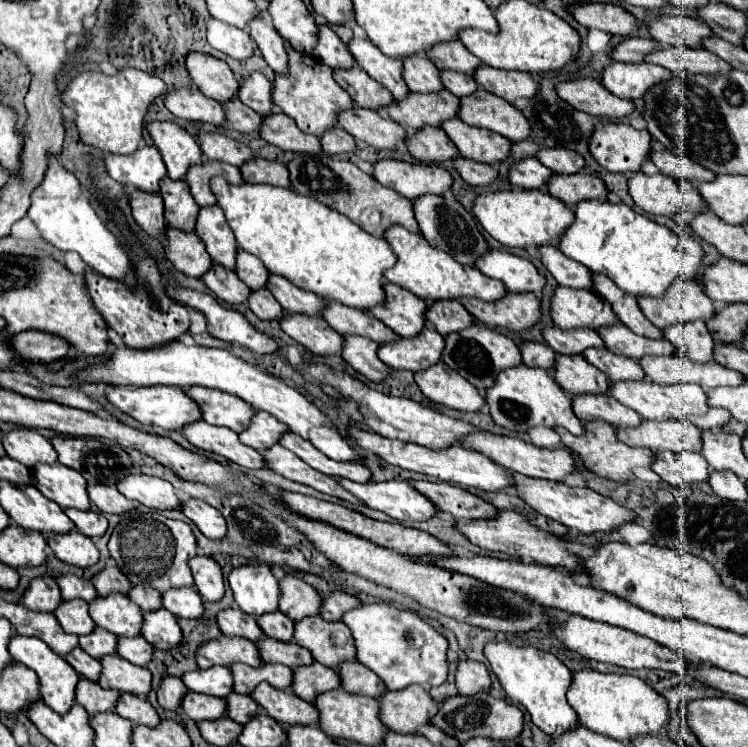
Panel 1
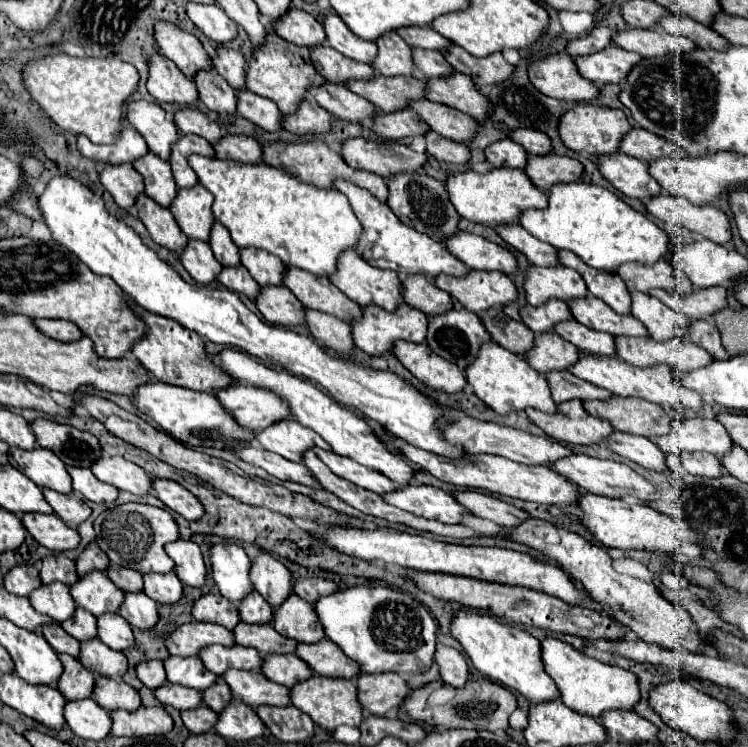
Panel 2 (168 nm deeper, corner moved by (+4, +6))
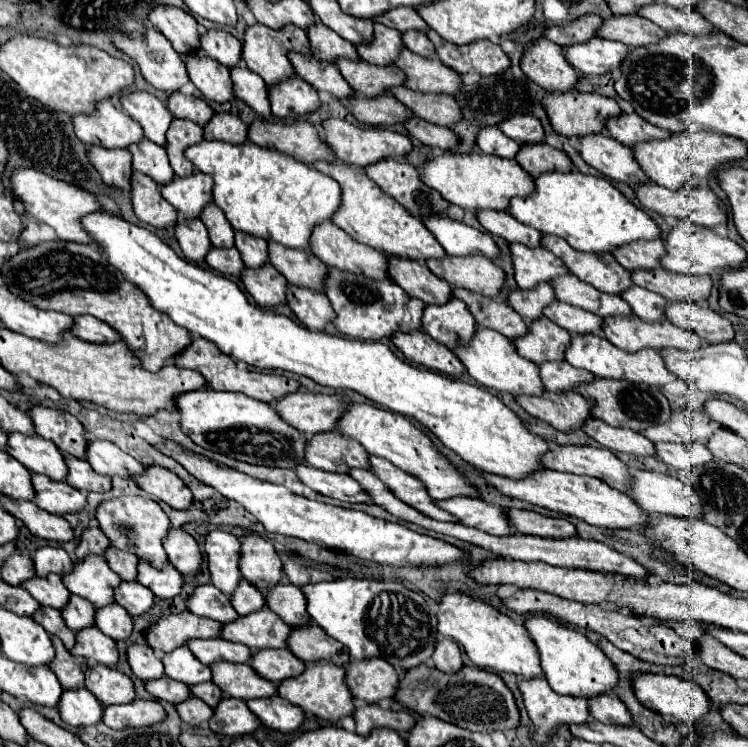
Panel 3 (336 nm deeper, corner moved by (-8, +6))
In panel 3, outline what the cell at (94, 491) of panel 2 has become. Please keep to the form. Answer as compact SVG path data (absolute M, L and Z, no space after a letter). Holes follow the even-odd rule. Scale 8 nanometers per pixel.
M66 456L66 464L68 464L66 482L70 486L78 490L86 490L86 492L98 492L98 494L106 494L112 490L112 480L108 476L96 474L86 460Z

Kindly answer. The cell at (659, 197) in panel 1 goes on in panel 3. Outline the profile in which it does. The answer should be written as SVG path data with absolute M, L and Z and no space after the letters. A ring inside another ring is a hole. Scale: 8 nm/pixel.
M608 134L584 136L578 142L578 150L582 158L596 170L600 170L606 178L624 182L632 188L638 188L648 182L640 164L632 156L632 148L612 140Z

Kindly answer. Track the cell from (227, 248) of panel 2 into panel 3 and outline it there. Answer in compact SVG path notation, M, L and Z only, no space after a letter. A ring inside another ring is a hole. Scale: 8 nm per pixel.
M216 204L204 208L200 220L206 224L210 232L210 242L218 248L234 248L234 228L228 224L224 212Z

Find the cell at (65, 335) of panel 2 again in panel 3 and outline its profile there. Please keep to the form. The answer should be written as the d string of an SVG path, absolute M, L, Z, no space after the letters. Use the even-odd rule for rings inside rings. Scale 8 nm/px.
M76 316L74 326L70 328L70 334L74 334L80 340L86 342L116 342L120 340L118 332L108 328L108 324L96 320L94 316Z

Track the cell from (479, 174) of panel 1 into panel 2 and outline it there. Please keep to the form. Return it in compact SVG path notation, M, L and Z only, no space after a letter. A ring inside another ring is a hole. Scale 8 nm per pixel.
M428 130L424 134L426 138L426 152L430 156L434 156L436 160L444 160L444 162L454 162L454 164L466 164L468 162L468 148L464 148L464 144L442 138L440 134Z

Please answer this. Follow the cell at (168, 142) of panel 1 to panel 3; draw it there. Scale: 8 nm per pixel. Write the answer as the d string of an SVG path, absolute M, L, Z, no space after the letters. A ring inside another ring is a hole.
M128 92L122 96L124 112L140 122L144 136L158 146L164 146L166 132L174 120L170 110L148 92Z

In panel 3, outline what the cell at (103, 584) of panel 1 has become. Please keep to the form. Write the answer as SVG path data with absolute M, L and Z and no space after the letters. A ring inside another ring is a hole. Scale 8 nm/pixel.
M88 528L80 538L80 544L76 548L76 556L78 556L78 560L88 556L88 554L104 556L104 552L108 548L110 548L110 540L102 534L102 530L100 528Z

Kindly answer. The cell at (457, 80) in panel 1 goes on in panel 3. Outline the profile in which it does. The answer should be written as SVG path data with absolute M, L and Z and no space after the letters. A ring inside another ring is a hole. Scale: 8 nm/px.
M404 32L402 34L404 38L404 44L418 56L424 56L424 58L436 58L436 50L434 50L434 44L428 40L428 36L424 32Z

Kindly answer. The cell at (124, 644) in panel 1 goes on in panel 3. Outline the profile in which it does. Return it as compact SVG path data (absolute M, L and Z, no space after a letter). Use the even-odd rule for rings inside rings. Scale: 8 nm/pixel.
M108 604L104 608L96 608L96 626L100 628L100 632L104 632L106 636L110 636L112 640L128 640L132 634L132 618L128 616L128 612L124 612L124 608L120 608L120 604Z

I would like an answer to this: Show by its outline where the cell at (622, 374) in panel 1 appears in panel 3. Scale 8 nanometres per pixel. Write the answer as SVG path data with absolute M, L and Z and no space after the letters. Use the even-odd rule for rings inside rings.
M554 302L552 306L548 306L544 310L544 316L548 316L558 326L566 328L570 334L602 334L604 330L600 316L564 302Z

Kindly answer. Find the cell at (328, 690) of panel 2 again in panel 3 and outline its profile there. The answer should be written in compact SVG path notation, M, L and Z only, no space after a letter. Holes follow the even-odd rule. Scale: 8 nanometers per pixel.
M332 662L306 664L306 670L300 676L280 682L278 692L284 700L300 706L304 712L310 712L332 724L336 724L344 716L352 716L356 710L352 702L352 692L348 690L348 684L346 684L346 670Z

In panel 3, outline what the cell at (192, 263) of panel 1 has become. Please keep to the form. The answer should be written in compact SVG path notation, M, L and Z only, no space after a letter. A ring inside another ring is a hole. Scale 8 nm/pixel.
M134 172L132 178L132 206L136 216L156 228L174 228L178 224L178 212L168 204L150 176Z

